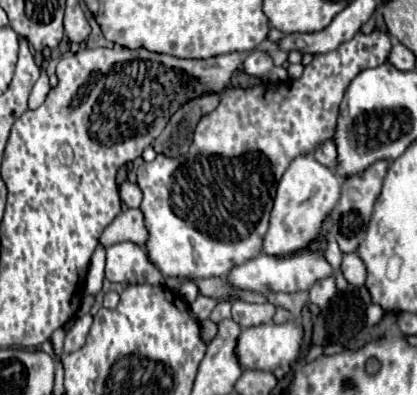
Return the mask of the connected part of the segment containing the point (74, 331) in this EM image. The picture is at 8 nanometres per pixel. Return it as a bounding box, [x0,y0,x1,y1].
[64,313,92,353]

